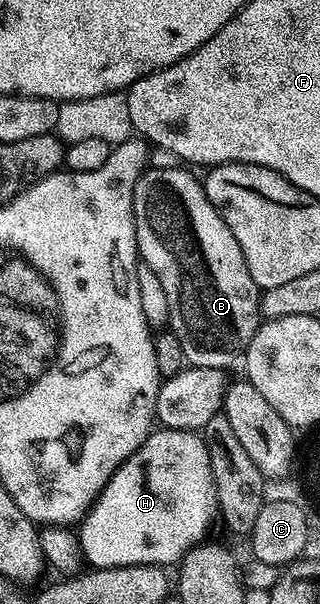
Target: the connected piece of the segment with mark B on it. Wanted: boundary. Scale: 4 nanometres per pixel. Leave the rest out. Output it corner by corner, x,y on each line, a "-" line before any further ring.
170,166
164,167
163,170
147,169
134,189
134,223
136,224
138,257
148,268
152,268
152,272
156,272
156,277
160,279
160,284
164,287
164,293
168,295
168,312
170,313
168,330
180,342
185,361
190,366
207,366
208,368
225,371
226,366
232,365
237,358
239,361
245,355
252,336
258,331
260,319
262,318
260,288
254,283
248,272
248,264
244,260
244,252
240,248
236,236
232,236
228,224
224,224
224,220
218,214
218,209
208,200
205,185
199,179
197,182
186,170
173,170

